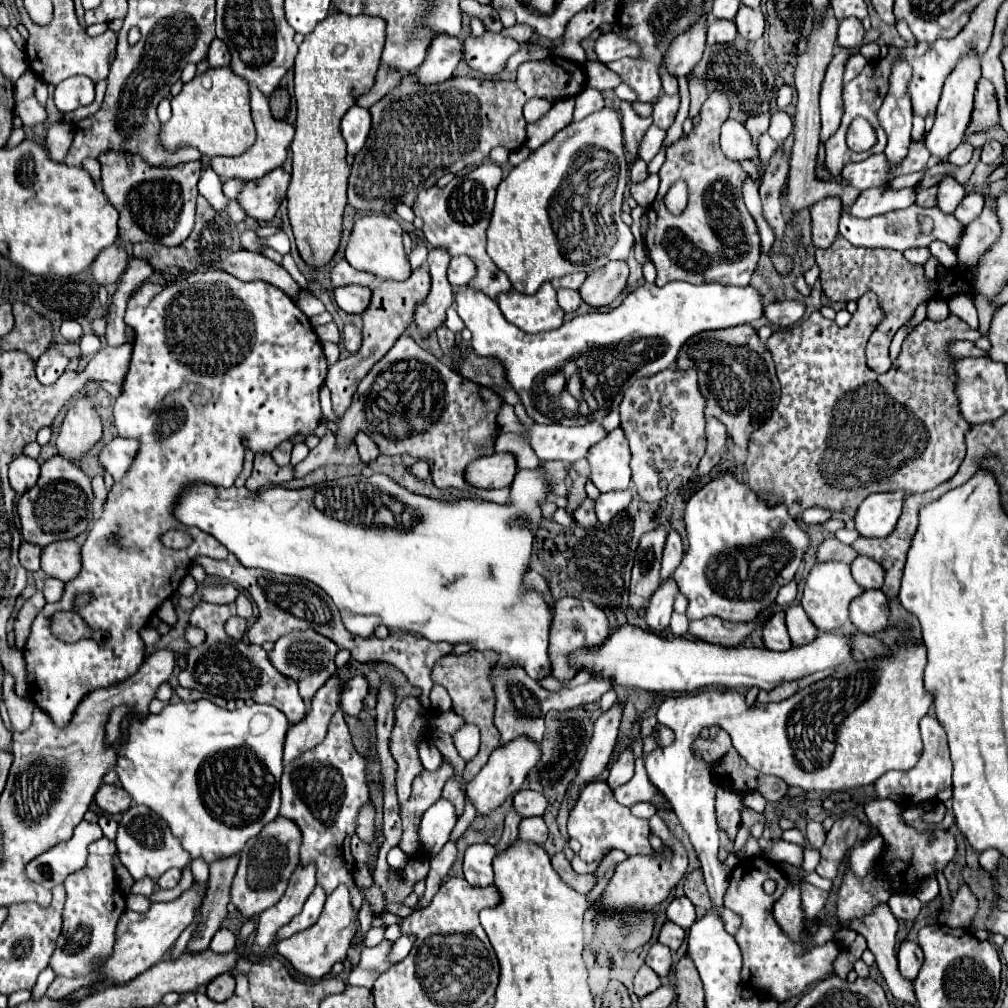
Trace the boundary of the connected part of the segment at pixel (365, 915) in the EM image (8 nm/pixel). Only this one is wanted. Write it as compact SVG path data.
M365 900L363 901L362 907L359 910L358 919L360 922L360 927L362 929L362 933L358 941L363 941L368 930L371 927L371 922L373 919L373 916L371 915L371 912L369 910L369 904Z

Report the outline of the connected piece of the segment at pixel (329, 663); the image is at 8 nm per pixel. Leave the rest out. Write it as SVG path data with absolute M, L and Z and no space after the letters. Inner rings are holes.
M300 631L300 633L290 633L280 637L274 643L274 651L268 655L272 665L298 681L300 687L300 695L304 701L312 699L316 695L316 691L328 681L328 677L332 677L336 673L336 665L334 665L334 655L338 653L338 647L334 641L330 641L328 637L316 633L316 631Z

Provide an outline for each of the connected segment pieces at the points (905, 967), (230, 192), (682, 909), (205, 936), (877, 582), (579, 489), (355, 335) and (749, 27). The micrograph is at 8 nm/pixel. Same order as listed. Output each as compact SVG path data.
M904 941L898 949L898 969L900 975L908 981L914 981L923 963L923 951L918 943Z
M228 179L228 181L222 185L222 191L224 191L224 195L226 195L228 199L234 199L234 197L238 197L238 193L240 193L242 187L244 187L244 181L232 181L232 179Z
M676 897L674 901L670 901L668 909L666 909L666 915L672 923L680 925L682 929L690 929L692 923L696 921L696 911L694 911L694 905L690 903L690 899L686 897Z
M238 857L220 859L210 865L208 889L202 905L202 923L188 943L190 953L198 953L208 949L212 935L220 929L222 919L226 917L226 905L230 901L230 885L238 867Z
M856 557L852 561L852 577L858 581L864 589L880 589L884 581L884 569L872 561L870 557Z
M568 469L570 477L572 477L572 489L568 493L568 513L572 513L576 507L580 507L580 503L586 499L586 493L584 493L584 483L586 483L586 477L578 475L576 471Z
M346 323L342 329L342 343L344 343L346 351L356 353L360 349L360 343L362 343L362 331L356 329L352 323Z
M742 5L734 17L734 23L738 33L748 41L756 41L764 33L764 15L760 9L750 9Z

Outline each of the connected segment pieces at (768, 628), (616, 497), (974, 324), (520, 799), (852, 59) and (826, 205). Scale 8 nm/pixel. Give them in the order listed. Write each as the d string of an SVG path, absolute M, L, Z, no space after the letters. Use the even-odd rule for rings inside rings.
M782 611L774 613L770 617L770 621L764 625L762 639L764 639L764 647L772 649L772 651L788 651L792 647L788 631L786 631L786 623L784 623L784 613Z
M622 489L622 491L608 491L602 493L596 499L596 515L600 523L612 521L612 517L620 511L624 511L632 503L632 489Z
M956 293L956 297L952 297L948 301L948 307L950 307L950 313L958 315L962 321L966 321L970 325L970 329L978 329L978 313L976 313L972 297L968 297L964 293Z
M518 791L514 795L514 803L512 807L516 809L516 813L520 813L520 817L534 817L534 815L542 815L546 809L546 799L536 793L536 791Z
M852 53L844 65L844 83L852 81L868 61L860 53Z
M828 197L810 207L812 215L812 243L826 249L838 235L838 221L842 215L840 197Z

